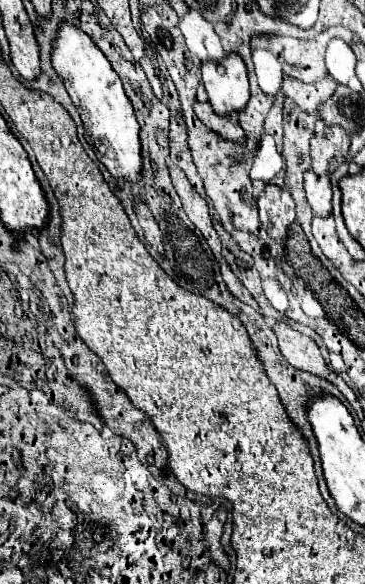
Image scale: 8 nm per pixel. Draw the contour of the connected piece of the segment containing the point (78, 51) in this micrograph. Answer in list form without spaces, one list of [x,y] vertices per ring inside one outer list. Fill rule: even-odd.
[[[61,25],[53,55],[55,71],[65,81],[65,89],[71,95],[75,107],[81,113],[85,125],[85,139],[93,147],[97,159],[107,167],[113,179],[123,179],[127,183],[137,183],[143,171],[139,123],[135,119],[133,105],[123,91],[119,75],[113,71],[107,57],[95,47],[91,37],[87,37],[79,27]]]

